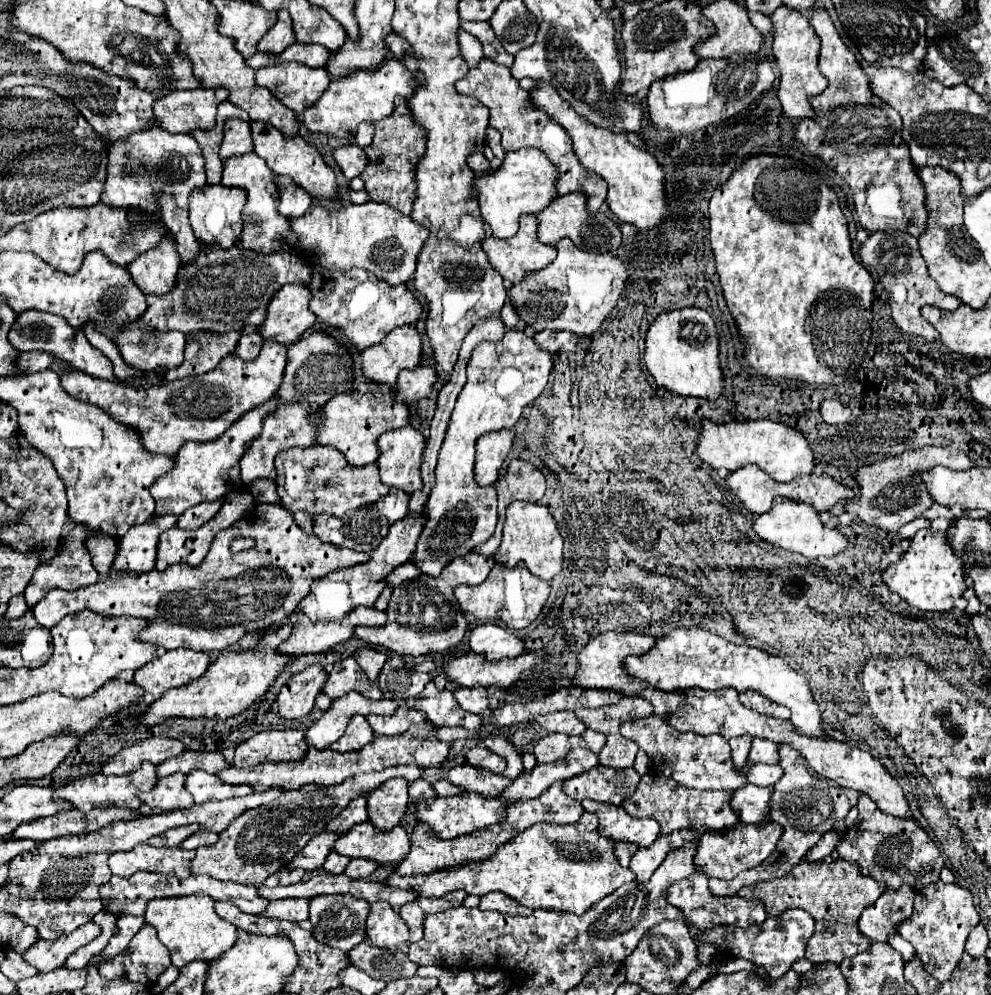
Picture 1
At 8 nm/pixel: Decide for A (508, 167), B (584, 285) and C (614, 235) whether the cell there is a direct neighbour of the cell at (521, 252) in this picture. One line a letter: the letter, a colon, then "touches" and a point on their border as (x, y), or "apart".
A: touches (518, 227)
B: touches (538, 269)
C: touches (536, 235)

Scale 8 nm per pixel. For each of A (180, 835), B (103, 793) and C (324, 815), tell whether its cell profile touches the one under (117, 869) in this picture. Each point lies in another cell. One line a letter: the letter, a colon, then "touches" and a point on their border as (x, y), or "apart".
A: touches (172, 846)
B: apart
C: touches (192, 861)

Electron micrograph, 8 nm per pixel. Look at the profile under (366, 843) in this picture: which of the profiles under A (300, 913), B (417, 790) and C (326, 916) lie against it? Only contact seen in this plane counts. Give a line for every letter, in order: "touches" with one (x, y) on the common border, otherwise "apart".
A: apart
B: apart
C: apart

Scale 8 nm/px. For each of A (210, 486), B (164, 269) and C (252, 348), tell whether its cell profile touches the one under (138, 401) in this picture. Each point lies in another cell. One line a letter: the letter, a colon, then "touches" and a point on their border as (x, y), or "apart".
A: touches (223, 432)
B: apart
C: touches (253, 358)

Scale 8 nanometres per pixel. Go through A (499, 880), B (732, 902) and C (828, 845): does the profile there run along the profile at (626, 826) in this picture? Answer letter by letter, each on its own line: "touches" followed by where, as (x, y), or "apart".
A: touches (597, 826)
B: apart
C: apart

